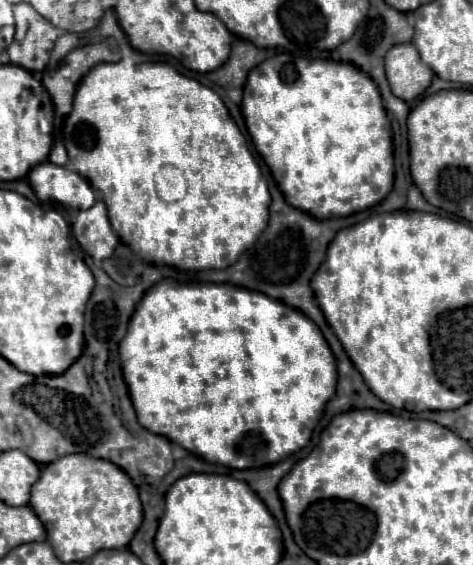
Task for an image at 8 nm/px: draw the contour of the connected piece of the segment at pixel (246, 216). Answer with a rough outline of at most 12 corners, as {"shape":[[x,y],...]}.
{"shape":[[94,66],[72,170],[144,262],[232,266],[268,184],[222,98]]}

